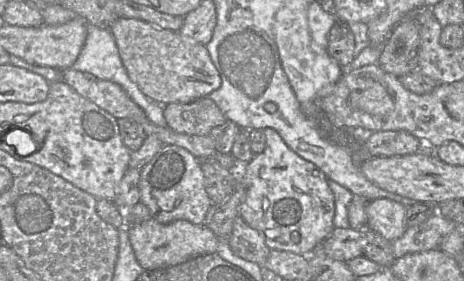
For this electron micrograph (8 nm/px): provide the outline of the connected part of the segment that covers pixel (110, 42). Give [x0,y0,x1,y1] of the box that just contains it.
[72,23,167,127]

